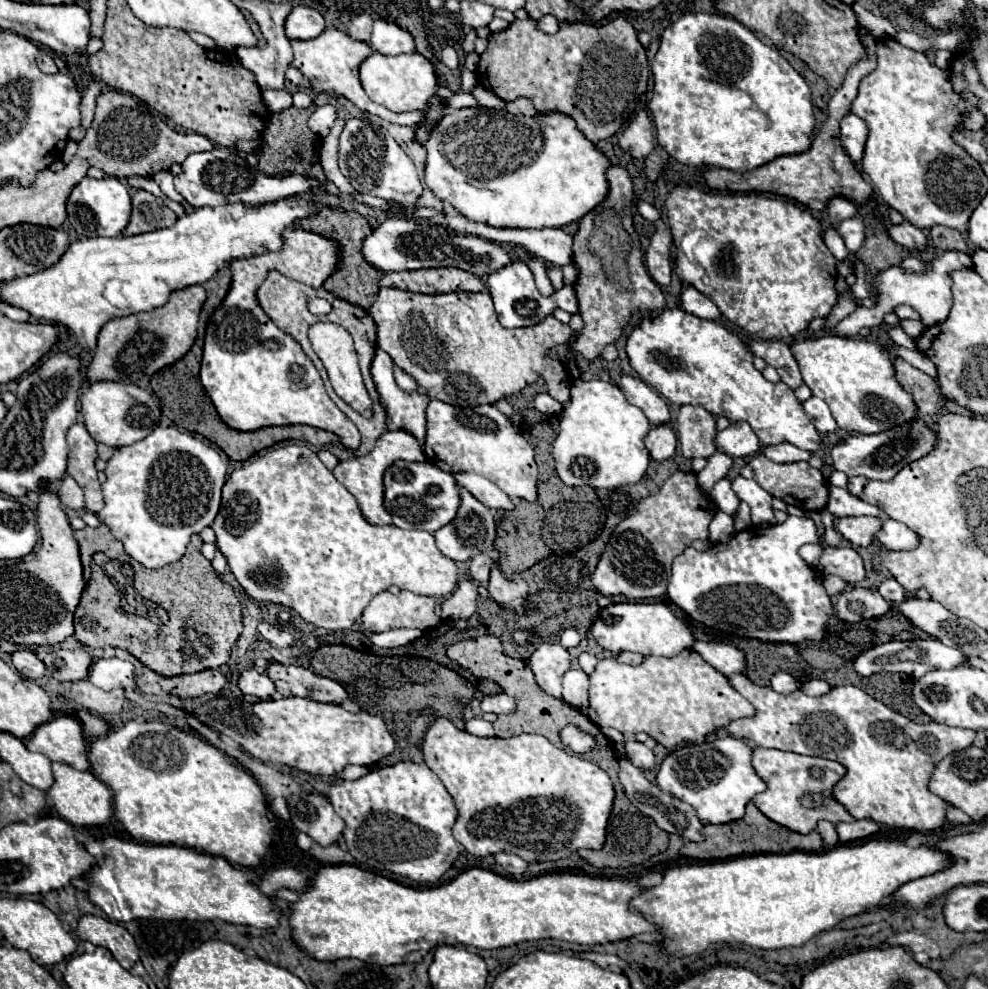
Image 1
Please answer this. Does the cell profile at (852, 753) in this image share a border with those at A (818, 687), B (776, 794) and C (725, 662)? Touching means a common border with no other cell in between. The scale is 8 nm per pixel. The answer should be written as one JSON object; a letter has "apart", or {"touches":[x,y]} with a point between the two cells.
{"A":{"touches":[812,695]},"B":{"touches":[819,757]},"C":{"touches":[734,673]}}

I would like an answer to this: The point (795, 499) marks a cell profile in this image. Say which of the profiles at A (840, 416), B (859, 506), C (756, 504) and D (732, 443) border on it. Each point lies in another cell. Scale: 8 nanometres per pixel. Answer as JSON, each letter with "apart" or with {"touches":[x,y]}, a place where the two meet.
{"A":"apart","B":{"touches":[828,497]},"C":{"touches":[756,482]},"D":{"touches":[751,456]}}

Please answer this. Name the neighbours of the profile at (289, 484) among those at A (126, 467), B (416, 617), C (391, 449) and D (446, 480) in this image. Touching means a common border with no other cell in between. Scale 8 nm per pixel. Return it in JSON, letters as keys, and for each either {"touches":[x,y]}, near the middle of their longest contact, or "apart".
{"A":{"touches":[220,501]},"B":{"touches":[419,594]},"C":{"touches":[357,502]},"D":{"touches":[412,528]}}

